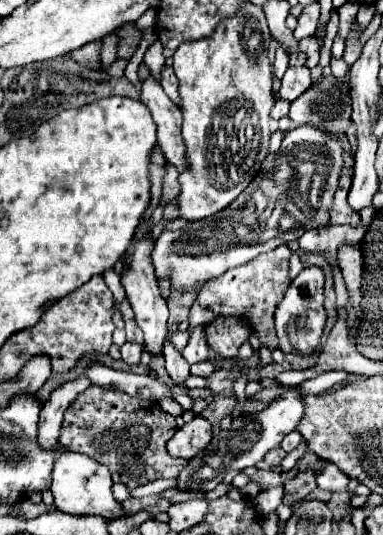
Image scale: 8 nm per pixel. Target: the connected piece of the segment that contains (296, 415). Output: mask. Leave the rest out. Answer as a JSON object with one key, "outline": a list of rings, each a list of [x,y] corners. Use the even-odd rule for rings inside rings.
{"outline":[[[264,378],[260,384],[264,388],[280,388],[282,394],[274,398],[264,410],[232,420],[230,430],[222,430],[218,436],[214,436],[212,442],[202,450],[202,454],[194,456],[188,462],[186,470],[180,472],[178,486],[182,490],[192,490],[192,492],[214,490],[216,484],[222,482],[228,470],[242,470],[248,466],[256,466],[268,450],[280,446],[282,438],[298,428],[304,414],[304,394],[298,390],[298,386],[284,386],[274,378]]]}

